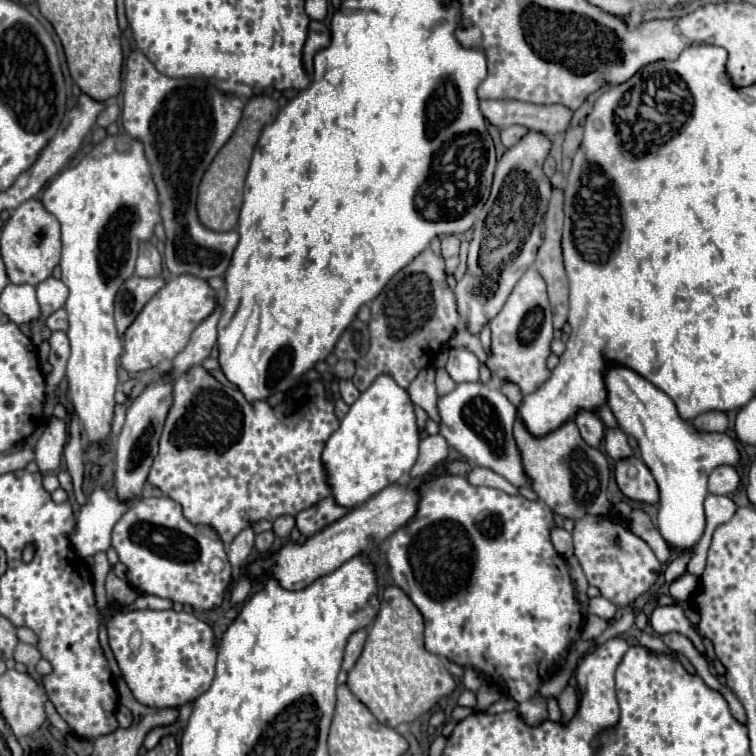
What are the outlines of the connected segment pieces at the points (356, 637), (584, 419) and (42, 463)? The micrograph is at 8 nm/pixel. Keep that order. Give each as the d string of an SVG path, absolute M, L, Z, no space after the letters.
M358 629L358 631L354 631L352 635L350 635L350 639L348 639L348 645L346 645L346 653L344 653L344 663L342 663L342 667L348 671L348 669L352 669L352 665L356 663L356 659L360 657L360 653L362 653L362 647L364 647L364 641L366 641L366 629Z
M580 411L574 419L574 423L580 429L582 439L590 445L590 447L598 447L604 439L604 423L590 411Z
M50 419L42 437L36 443L36 463L40 473L58 469L66 439L66 423L62 419Z

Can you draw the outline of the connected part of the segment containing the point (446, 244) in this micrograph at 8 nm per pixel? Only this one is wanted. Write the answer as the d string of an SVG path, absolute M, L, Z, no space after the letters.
M456 235L442 237L442 257L458 255L458 249L460 249L460 239Z

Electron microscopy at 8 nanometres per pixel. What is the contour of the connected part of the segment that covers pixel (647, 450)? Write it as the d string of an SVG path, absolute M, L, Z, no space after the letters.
M626 367L606 371L608 407L616 415L620 429L638 441L640 457L652 471L658 489L658 531L666 543L678 551L692 549L704 531L704 493L708 475L718 465L738 465L740 451L726 433L698 433L692 423L678 417L674 401L650 381Z

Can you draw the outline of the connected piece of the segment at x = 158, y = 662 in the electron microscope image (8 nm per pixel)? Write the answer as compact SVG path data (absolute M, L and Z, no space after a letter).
M128 611L116 613L108 619L108 641L110 649L118 661L118 667L124 675L126 685L130 687L136 701L148 707L180 707L188 701L194 701L206 687L210 687L214 679L214 665L216 665L216 651L212 649L214 631L198 617L186 611Z

